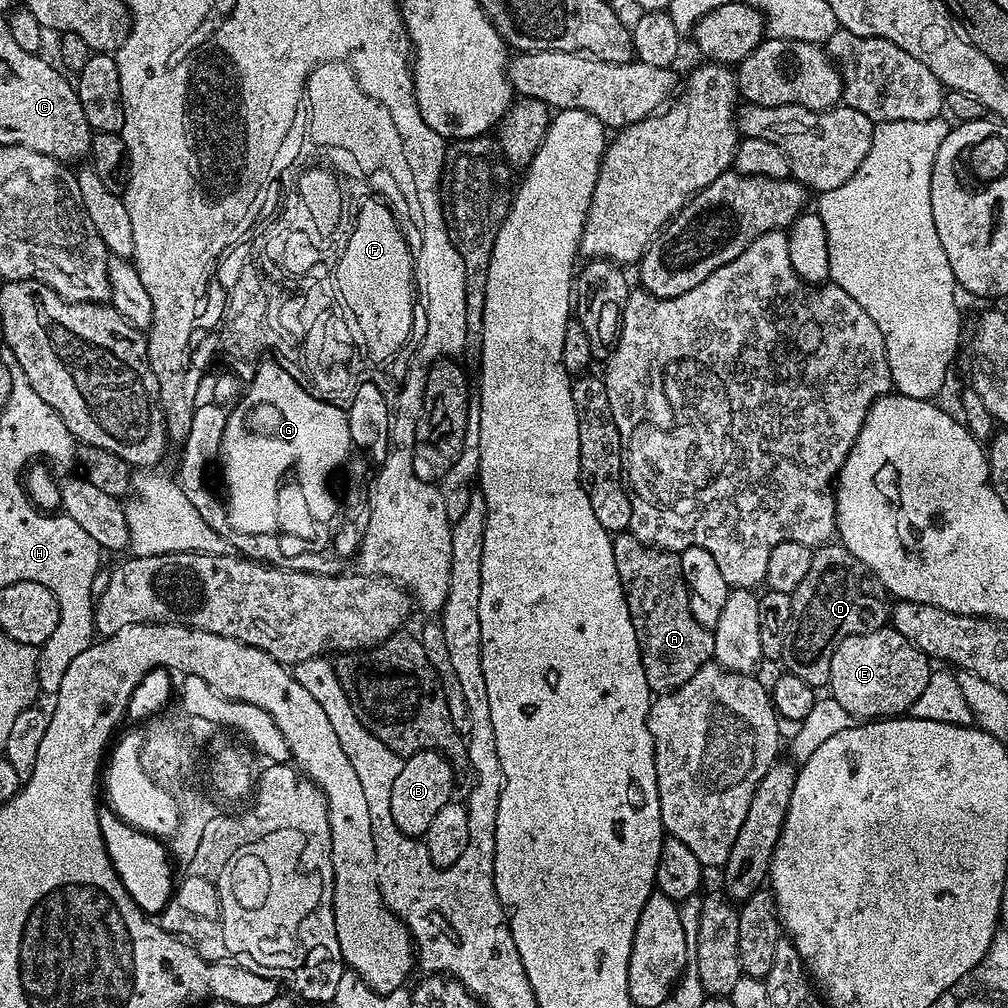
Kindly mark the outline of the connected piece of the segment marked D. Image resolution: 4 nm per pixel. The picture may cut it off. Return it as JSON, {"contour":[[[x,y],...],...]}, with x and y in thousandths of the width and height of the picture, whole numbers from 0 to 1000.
{"contour":[[[832,538],[813,541],[807,547],[800,573],[792,577],[784,590],[786,604],[778,630],[776,659],[781,666],[811,685],[821,678],[823,653],[827,645],[831,645],[831,637],[846,629],[859,629],[876,623],[883,615],[882,600],[877,600],[878,592],[871,586],[865,568]]]}

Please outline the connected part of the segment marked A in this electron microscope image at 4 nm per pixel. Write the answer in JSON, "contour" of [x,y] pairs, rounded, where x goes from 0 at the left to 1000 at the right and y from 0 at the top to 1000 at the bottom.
{"contour":[[[626,530],[612,531],[607,537],[607,545],[609,562],[629,617],[641,677],[648,688],[665,688],[685,677],[694,662],[707,654],[706,624],[695,621],[685,609],[672,549],[648,544]]]}

